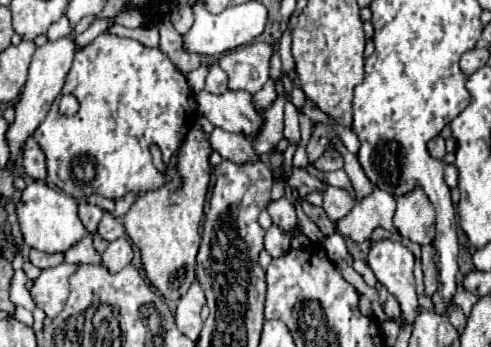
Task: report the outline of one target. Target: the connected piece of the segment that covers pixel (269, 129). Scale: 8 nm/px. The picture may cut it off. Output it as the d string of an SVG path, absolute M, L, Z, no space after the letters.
M283 91L275 99L275 103L267 109L267 113L263 115L265 117L263 129L259 131L257 139L253 141L253 147L259 155L271 153L277 147L277 143L283 139L283 107L287 101L289 101L289 95L287 95L287 91Z

